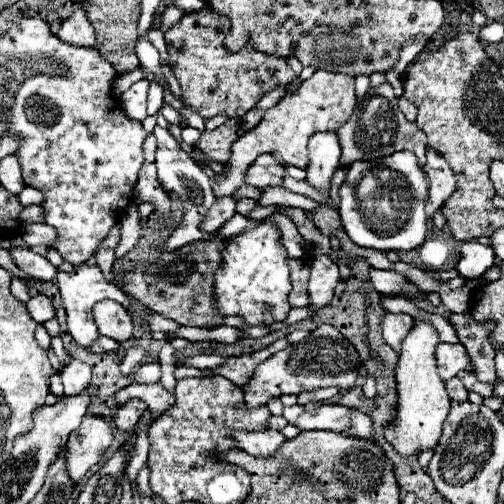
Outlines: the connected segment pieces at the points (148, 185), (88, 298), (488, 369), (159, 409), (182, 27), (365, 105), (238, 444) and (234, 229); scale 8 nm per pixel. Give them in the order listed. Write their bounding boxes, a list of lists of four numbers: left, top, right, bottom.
[[133,135,171,215],[55,265,123,347],[449,313,495,383],[117,381,175,415],[165,5,295,121],[337,83,427,167],[231,429,285,457],[216,213,261,239]]

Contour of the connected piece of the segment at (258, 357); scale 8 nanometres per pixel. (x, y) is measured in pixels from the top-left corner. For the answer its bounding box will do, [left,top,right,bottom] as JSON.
[207,337,289,387]

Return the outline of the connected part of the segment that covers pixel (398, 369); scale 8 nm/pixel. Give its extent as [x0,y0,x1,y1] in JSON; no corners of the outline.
[385,319,451,457]

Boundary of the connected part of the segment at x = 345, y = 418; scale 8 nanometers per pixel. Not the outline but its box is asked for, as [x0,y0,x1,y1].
[295,405,351,433]

